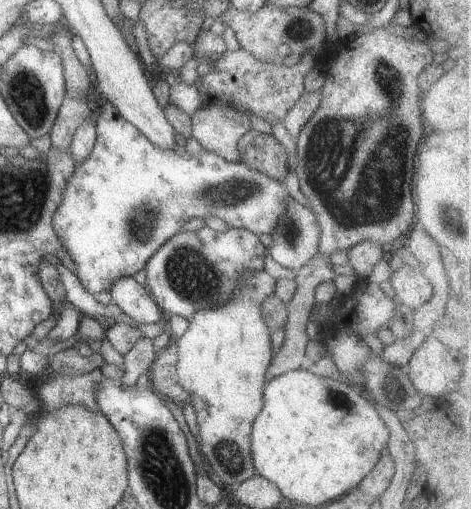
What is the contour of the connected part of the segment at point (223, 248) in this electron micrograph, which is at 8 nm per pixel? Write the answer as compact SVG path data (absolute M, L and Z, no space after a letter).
M206 225L195 232L181 231L167 240L145 265L148 289L163 314L181 316L190 321L201 308L215 308L227 304L245 270L264 270L265 249L258 236L247 230L229 227L225 232L217 232Z

